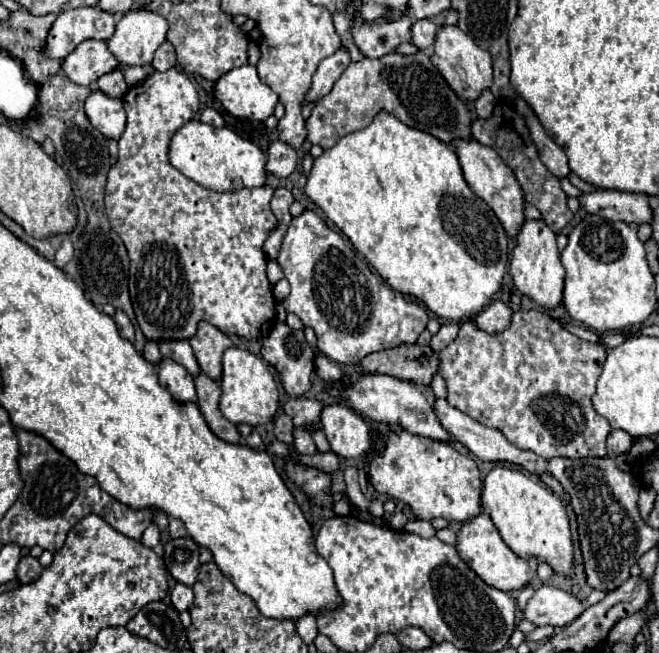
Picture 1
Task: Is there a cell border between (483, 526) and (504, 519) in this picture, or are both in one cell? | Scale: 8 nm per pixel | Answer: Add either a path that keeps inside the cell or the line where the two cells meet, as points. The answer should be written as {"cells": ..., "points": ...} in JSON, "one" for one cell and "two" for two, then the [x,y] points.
{"cells":"two","points":[[481,512],[488,513],[488,516],[492,517],[498,532],[500,532],[500,536],[502,536],[502,540],[510,547],[514,554],[520,556]]}

